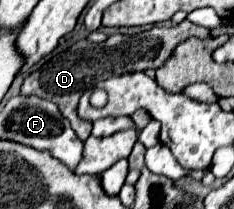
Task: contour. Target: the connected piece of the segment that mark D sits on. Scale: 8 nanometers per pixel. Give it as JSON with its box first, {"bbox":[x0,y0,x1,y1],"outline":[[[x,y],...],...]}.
{"bbox":[21,22,209,140],"outline":[[[181,22],[177,26],[153,26],[147,32],[135,34],[135,36],[123,36],[123,34],[113,34],[109,36],[107,42],[103,44],[93,44],[89,40],[77,40],[71,48],[67,48],[61,54],[55,54],[55,58],[47,60],[41,68],[31,72],[23,84],[21,84],[21,94],[25,96],[39,96],[45,100],[51,100],[59,106],[63,116],[71,122],[71,128],[79,136],[79,140],[87,140],[91,134],[91,122],[83,120],[77,116],[77,104],[83,92],[91,90],[99,80],[105,80],[109,76],[121,76],[129,72],[139,72],[139,70],[155,70],[159,68],[171,50],[191,38],[209,38],[209,30],[203,26],[195,26],[193,22]]]}

